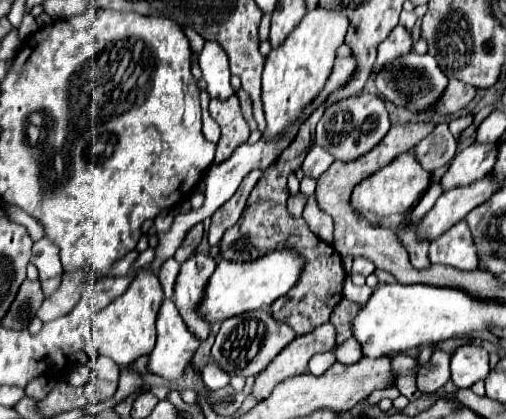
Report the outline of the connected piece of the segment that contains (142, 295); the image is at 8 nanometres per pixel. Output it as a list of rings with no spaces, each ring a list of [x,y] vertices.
[[[139,269],[129,289],[115,299],[107,309],[99,311],[93,319],[93,347],[99,355],[109,357],[119,367],[131,365],[135,359],[149,355],[155,347],[155,319],[163,301],[163,289],[157,275],[147,269]]]

